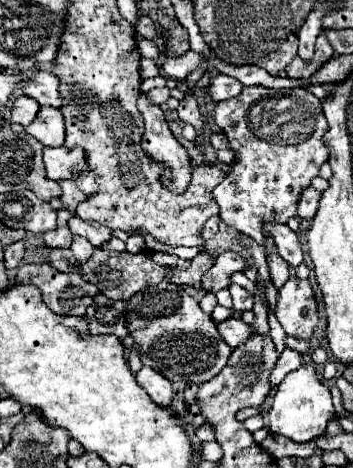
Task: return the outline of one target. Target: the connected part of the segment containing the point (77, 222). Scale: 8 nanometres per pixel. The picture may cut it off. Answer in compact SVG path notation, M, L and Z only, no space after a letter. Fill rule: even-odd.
M72 217L68 221L68 227L72 233L86 237L94 247L102 247L102 243L112 239L112 231L96 221L84 221L80 217Z

